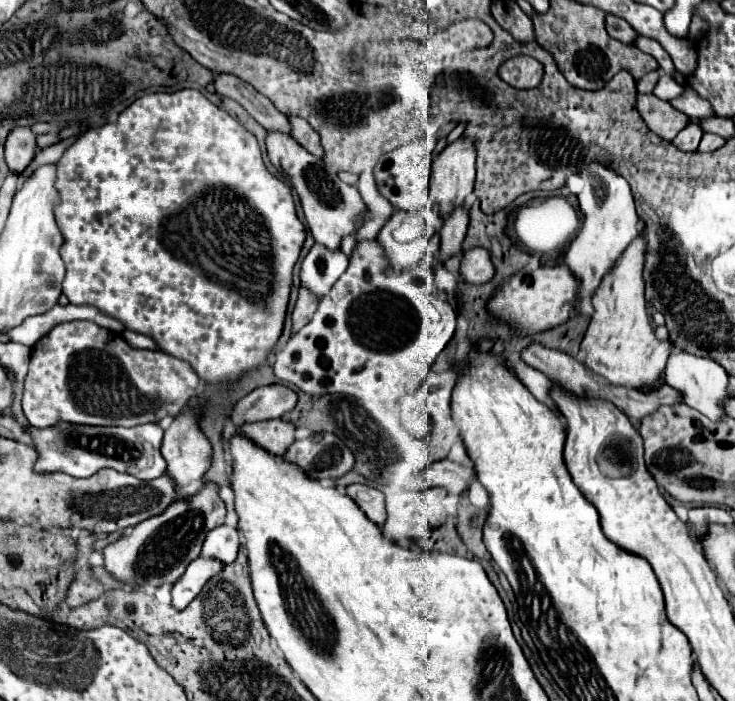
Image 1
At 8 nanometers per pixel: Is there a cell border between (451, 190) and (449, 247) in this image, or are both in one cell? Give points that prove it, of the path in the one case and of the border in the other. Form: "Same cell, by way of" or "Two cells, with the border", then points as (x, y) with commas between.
Two cells, with the border (444, 219), (446, 219), (449, 216), (449, 213), (451, 213), (451, 211), (457, 205), (462, 205), (464, 202), (467, 202)

